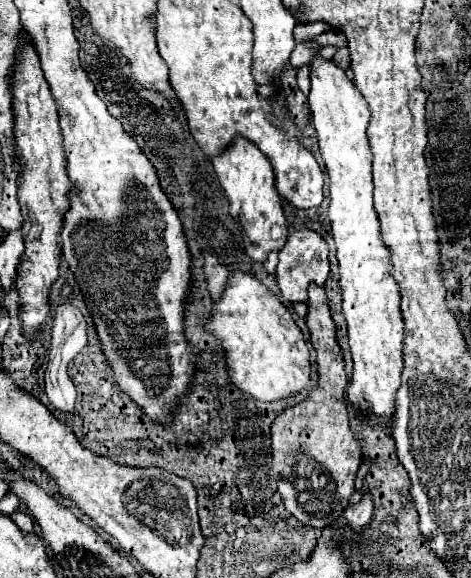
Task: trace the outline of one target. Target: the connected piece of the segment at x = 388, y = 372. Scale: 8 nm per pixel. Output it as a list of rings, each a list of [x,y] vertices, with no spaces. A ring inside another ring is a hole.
[[[314,56],[310,62],[310,94],[308,104],[312,112],[312,124],[318,132],[318,146],[322,160],[326,164],[326,172],[330,178],[330,206],[328,218],[332,226],[332,236],[336,242],[336,258],[340,272],[340,288],[342,288],[342,314],[348,322],[348,344],[352,350],[354,372],[348,386],[348,400],[354,408],[358,408],[364,416],[380,416],[386,422],[392,422],[394,414],[394,394],[398,390],[400,372],[402,372],[402,316],[400,316],[400,292],[390,276],[390,250],[382,242],[380,220],[372,204],[372,152],[366,136],[366,126],[370,122],[370,110],[358,88],[348,80],[344,70],[340,70],[332,60],[324,60]]]

